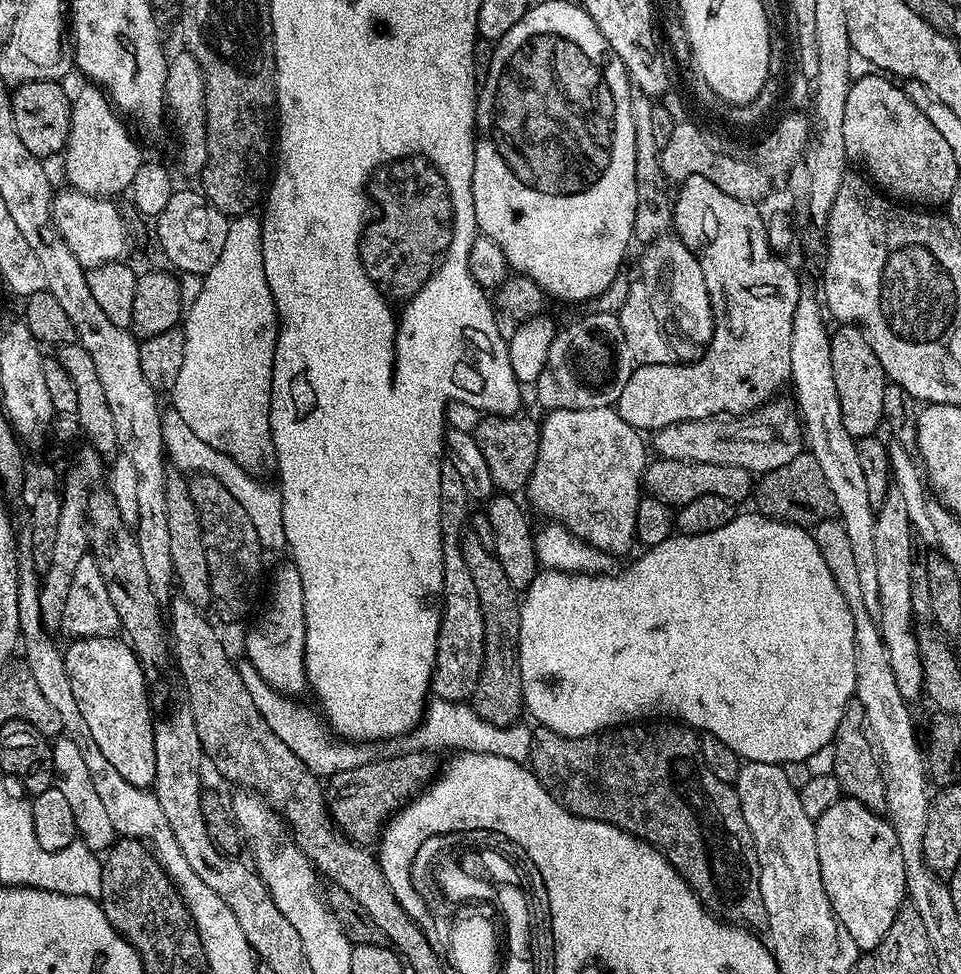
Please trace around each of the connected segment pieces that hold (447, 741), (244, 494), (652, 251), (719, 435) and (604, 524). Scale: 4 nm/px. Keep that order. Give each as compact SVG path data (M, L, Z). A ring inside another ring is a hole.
M440 697L431 699L421 721L415 728L398 738L399 755L414 754L424 751L470 752L486 754L492 757L510 758L511 761L527 763L531 759L532 742L534 739L531 727L522 726L517 722L510 727L498 727L478 717L471 705L463 701L443 700Z
M168 408L161 415L163 444L167 461L177 470L184 474L199 474L214 477L226 486L226 490L234 495L239 505L250 515L258 533L259 542L263 549L283 551L285 542L285 523L282 522L282 502L279 489L275 486L262 484L253 473L245 471L238 466L232 458L222 451L210 447L203 442L190 426L182 422L182 416L173 408Z
M662 238L653 241L643 249L640 256L639 275L645 281L664 280L668 276L668 304L672 307L672 320L680 327L680 332L688 340L699 346L706 346L712 341L716 329L716 315L706 290L706 278L698 258L678 238Z
M773 398L757 408L752 428L744 428L739 415L732 414L727 419L713 418L697 423L688 420L685 424L671 424L655 429L651 447L656 447L655 455L666 460L689 460L707 464L737 464L742 470L753 474L763 474L786 466L805 451L804 430L797 409L781 398ZM728 420L728 424L726 421ZM653 444L653 445L652 445Z
M615 407L594 410L551 409L540 424L540 445L534 470L528 479L527 503L548 522L561 524L578 539L609 554L628 552L637 543L636 519L642 499L644 472L650 463L650 452L641 433L616 412Z

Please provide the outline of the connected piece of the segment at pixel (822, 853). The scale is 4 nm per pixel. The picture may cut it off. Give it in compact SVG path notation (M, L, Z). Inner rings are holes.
M841 798L815 820L816 845L822 886L826 886L838 922L854 938L861 953L872 954L886 938L886 930L890 930L900 905L905 903L904 863L892 825L860 800L863 799Z

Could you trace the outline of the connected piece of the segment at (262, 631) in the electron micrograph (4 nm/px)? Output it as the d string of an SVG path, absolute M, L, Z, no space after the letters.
M291 566L280 568L272 580L272 601L268 609L256 620L256 625L244 640L247 663L262 674L262 678L275 692L293 694L305 691L308 675L304 672L306 646L306 618L304 617L304 591L298 570Z

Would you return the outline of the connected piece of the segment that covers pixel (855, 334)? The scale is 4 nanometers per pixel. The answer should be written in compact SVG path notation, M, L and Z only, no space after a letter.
M840 324L831 333L830 362L834 366L834 386L838 390L838 406L842 406L842 426L853 438L877 435L876 427L885 419L883 390L886 377L878 362L878 354L870 348L870 342L862 329L854 324Z

